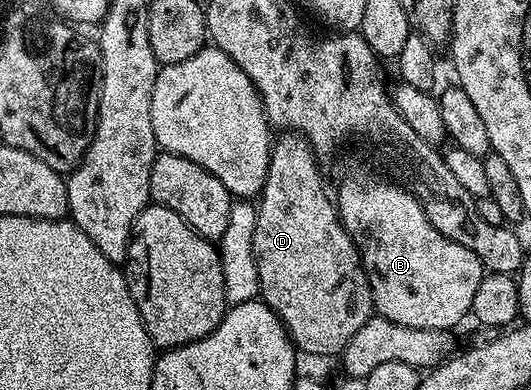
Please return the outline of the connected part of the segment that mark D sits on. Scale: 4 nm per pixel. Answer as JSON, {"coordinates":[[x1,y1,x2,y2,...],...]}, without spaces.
{"coordinates":[[283,132,274,139,271,147,271,159,267,169,267,179,263,185,262,194,257,198,257,213,255,216,255,231,253,232,253,256,257,260,257,276,259,277,259,298,267,307,283,321,287,330,287,336,295,344,296,351,307,354,335,354,342,355,343,349,357,336,357,332,373,317,373,303,371,301,371,289,367,273,363,271,363,262,359,259,359,249,353,244,353,240,347,234,339,220,339,212,336,203,327,195,323,187,323,174,319,171,320,159,311,148,311,143,298,132]]}

